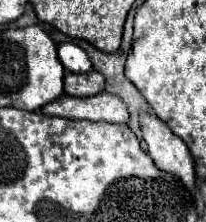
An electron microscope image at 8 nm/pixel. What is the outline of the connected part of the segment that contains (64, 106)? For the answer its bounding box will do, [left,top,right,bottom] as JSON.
[40,91,128,123]

